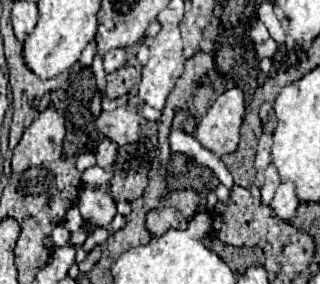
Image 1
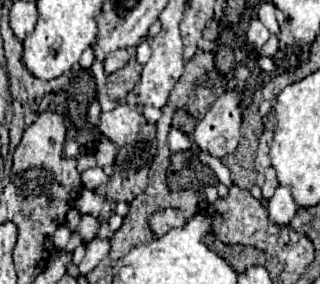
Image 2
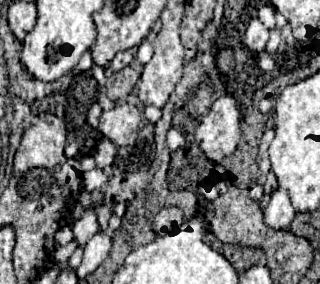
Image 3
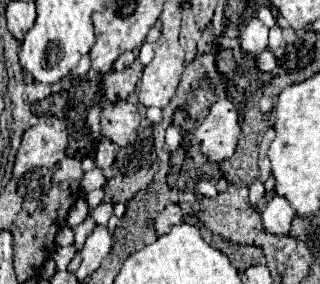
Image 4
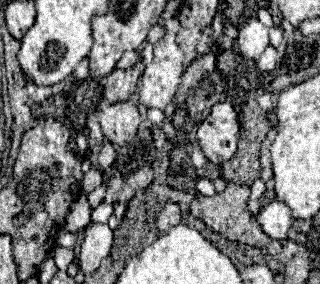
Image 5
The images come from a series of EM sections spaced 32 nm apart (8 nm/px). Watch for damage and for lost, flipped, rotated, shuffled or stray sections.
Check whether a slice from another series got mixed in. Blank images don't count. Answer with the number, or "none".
none

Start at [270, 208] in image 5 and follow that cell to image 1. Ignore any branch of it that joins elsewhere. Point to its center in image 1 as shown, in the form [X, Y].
[286, 202]

